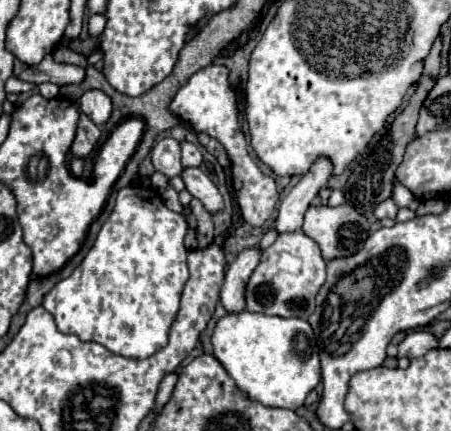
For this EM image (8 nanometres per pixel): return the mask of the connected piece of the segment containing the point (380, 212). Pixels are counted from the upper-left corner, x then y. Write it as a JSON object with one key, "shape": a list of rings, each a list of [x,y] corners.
{"shape":[[[385,200],[375,208],[375,218],[383,220],[383,218],[395,218],[397,216],[397,204],[393,200]]]}

